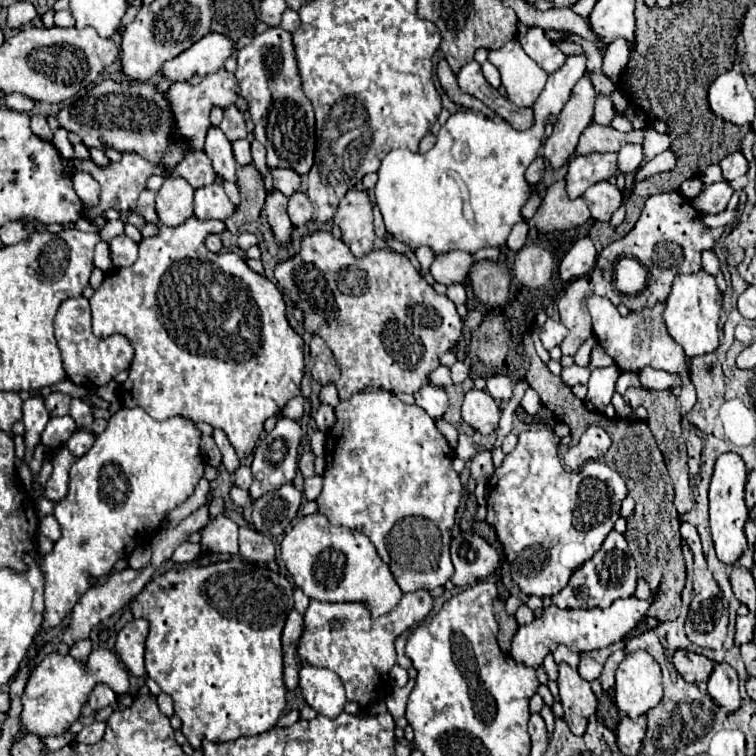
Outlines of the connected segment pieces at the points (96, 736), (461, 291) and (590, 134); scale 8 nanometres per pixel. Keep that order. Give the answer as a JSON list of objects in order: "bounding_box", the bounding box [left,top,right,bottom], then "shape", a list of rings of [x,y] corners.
[{"bounding_box":[77,722,105,744],"shape":[[[93,722],[89,726],[83,726],[83,730],[77,734],[77,740],[83,744],[95,744],[103,738],[105,732],[105,722]]]},{"bounding_box":[447,282,465,304],"shape":[[[457,282],[447,286],[447,298],[451,298],[455,304],[465,304],[465,284]]]},{"bounding_box":[577,124,643,154],"shape":[[[591,124],[579,140],[577,152],[579,154],[593,154],[593,152],[619,152],[621,146],[627,142],[641,144],[643,142],[643,130],[633,132],[615,132],[613,128]]]}]

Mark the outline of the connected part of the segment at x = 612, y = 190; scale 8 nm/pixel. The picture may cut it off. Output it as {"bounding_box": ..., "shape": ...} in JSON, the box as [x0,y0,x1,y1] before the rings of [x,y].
{"bounding_box":[583,182,621,220],"shape":[[[597,182],[583,196],[595,220],[609,220],[621,204],[621,190],[611,182]]]}

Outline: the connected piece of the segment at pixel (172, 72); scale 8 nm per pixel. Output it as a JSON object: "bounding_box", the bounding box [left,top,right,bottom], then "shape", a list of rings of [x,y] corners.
{"bounding_box":[161,32,237,82],"shape":[[[209,32],[177,58],[163,64],[161,72],[175,82],[185,82],[193,74],[207,76],[223,68],[225,60],[237,52],[235,42],[227,34]]]}

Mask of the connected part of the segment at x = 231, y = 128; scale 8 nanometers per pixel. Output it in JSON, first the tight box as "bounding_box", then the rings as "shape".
{"bounding_box":[219,106,247,142],"shape":[[[229,106],[225,108],[225,116],[223,116],[223,122],[219,126],[223,130],[223,134],[235,142],[239,138],[247,138],[247,126],[245,126],[245,118],[243,114],[237,110],[237,106]]]}

